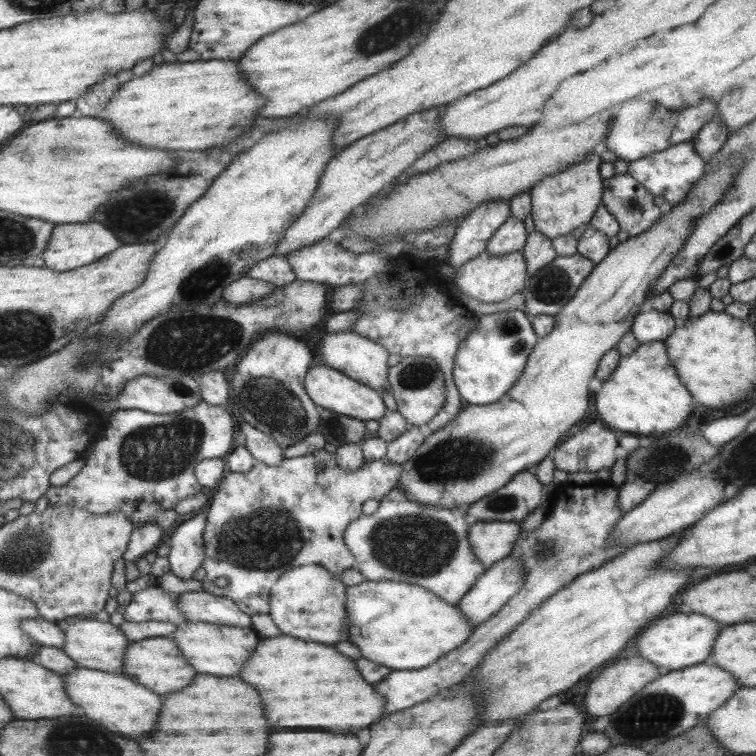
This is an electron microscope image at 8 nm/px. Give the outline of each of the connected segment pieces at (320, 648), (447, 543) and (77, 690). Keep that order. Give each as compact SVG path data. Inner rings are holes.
M278 636L260 641L258 650L248 659L244 668L244 680L256 686L266 702L266 712L276 728L322 728L336 734L358 734L372 726L386 710L384 696L378 694L376 686L360 676L358 666L352 658L338 652L334 646L298 640L294 636Z
M399 486L392 490L386 499L381 501L379 509L371 514L352 522L347 530L347 543L359 560L358 568L364 572L366 578L373 581L398 580L420 584L448 600L450 604L459 606L464 595L475 586L479 576L486 570L482 561L475 556L475 550L469 538L471 519L466 507L440 508L410 500L408 492Z
M78 667L78 671L66 675L66 688L72 700L80 706L82 714L94 718L114 732L132 736L134 740L156 730L160 712L164 708L164 696L124 673Z

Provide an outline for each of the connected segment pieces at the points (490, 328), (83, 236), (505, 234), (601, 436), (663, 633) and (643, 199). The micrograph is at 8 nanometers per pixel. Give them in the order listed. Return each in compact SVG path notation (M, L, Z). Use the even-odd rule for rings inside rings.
M520 310L490 312L476 318L476 327L460 344L455 377L465 405L488 405L498 403L519 382L528 355L539 342L531 317Z
M90 221L88 223L72 223L57 225L48 250L44 252L47 266L57 271L71 271L75 268L94 264L122 248L124 242L112 232L104 222Z
M510 214L506 222L488 240L487 251L494 256L522 251L528 235L524 220Z
M600 430L597 434L590 434L589 431L580 431L562 440L559 446L552 450L552 460L558 470L565 470L567 473L576 472L598 472L603 468L613 468L616 462L616 448L619 442L614 430Z
M670 614L666 618L658 618L652 621L634 640L634 650L640 652L642 658L646 658L648 662L656 664L658 670L670 672L670 670L680 670L686 666L694 666L700 662L706 662L706 658L710 656L714 641L718 637L718 630L721 624L708 618L708 616L700 616L700 614Z
M628 173L603 178L602 203L616 217L620 230L630 236L646 232L664 213L654 202L654 195Z

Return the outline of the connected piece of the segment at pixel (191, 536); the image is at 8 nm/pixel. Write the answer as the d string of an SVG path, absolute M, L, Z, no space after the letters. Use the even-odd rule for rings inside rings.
M204 511L182 523L171 537L173 549L169 560L173 572L186 580L196 578L196 572L206 565L208 514Z

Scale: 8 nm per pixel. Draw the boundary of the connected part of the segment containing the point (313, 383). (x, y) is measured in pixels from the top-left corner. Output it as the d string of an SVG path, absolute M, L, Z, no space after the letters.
M324 362L312 367L307 378L307 387L312 398L320 406L351 418L358 418L362 421L377 420L380 422L390 412L380 390L372 388L372 385L364 384L348 376L348 374L344 374L341 370L326 365Z

